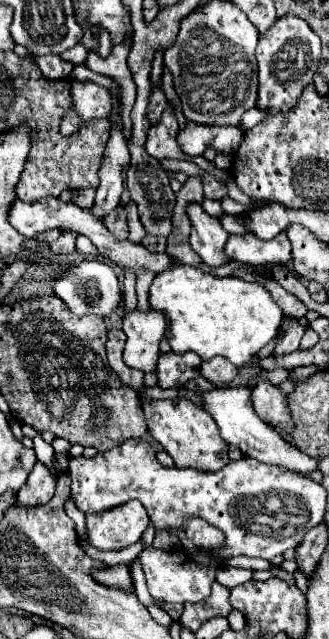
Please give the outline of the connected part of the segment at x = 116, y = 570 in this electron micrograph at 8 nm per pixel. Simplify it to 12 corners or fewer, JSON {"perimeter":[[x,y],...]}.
{"perimeter":[[106,566],[94,570],[96,580],[108,586],[132,588],[130,566]]}

